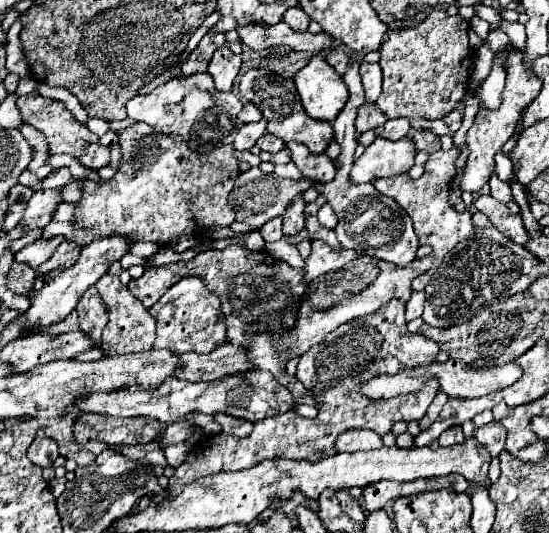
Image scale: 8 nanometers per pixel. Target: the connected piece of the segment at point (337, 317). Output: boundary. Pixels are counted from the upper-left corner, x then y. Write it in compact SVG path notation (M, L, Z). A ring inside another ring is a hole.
M362 255L354 263L346 263L346 267L342 267L334 273L328 273L328 275L322 275L322 277L310 281L306 299L302 299L302 305L298 311L296 327L292 331L282 331L282 333L274 335L272 341L268 341L268 337L260 337L260 335L254 335L254 339L248 339L246 347L250 349L248 351L250 361L256 365L258 371L270 371L282 385L286 385L291 391L298 393L298 395L294 395L296 403L314 405L316 401L312 399L308 389L302 383L296 383L296 377L288 377L288 373L284 371L286 361L292 357L304 355L310 347L320 343L336 327L340 327L352 319L378 311L390 299L408 301L412 295L412 287L410 287L412 279L426 273L432 265L434 265L432 255L428 255L424 259L416 259L408 267L396 267L394 263Z

